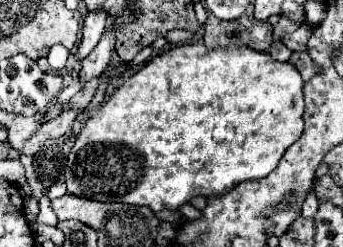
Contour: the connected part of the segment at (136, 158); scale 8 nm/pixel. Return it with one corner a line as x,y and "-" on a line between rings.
188,44
188,46
168,50
164,54
158,54
144,68
140,68
136,74
126,78
122,82
122,86
102,106
98,106
90,112
90,118
86,120
84,128
76,136
74,146
66,158
66,168
64,168
66,190
68,190
68,194
88,198
88,200
148,206
154,212
162,212
162,210
178,210
182,204
190,202
194,196
206,196
206,198
220,196
220,194
230,192
240,182
264,178
276,168
276,164
284,156
286,148
290,144
294,144
302,134
302,126
304,126
304,122
302,122
302,112
304,112
302,86
304,86
304,80
296,72
296,68
290,66
290,62
278,62
270,54
250,50
248,46
226,46
222,50
208,50
204,44

